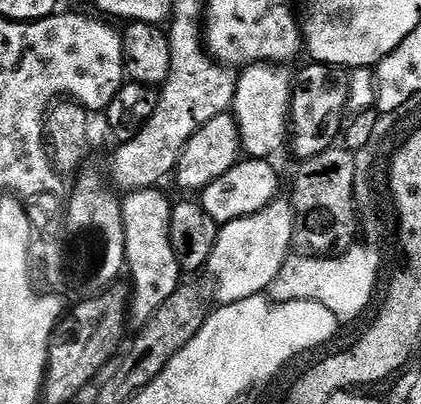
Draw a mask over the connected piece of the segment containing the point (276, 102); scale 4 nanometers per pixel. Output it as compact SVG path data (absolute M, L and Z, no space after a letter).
M258 62L247 66L237 78L232 114L236 120L241 150L253 160L267 160L284 143L289 126L292 81L276 71L273 64Z

